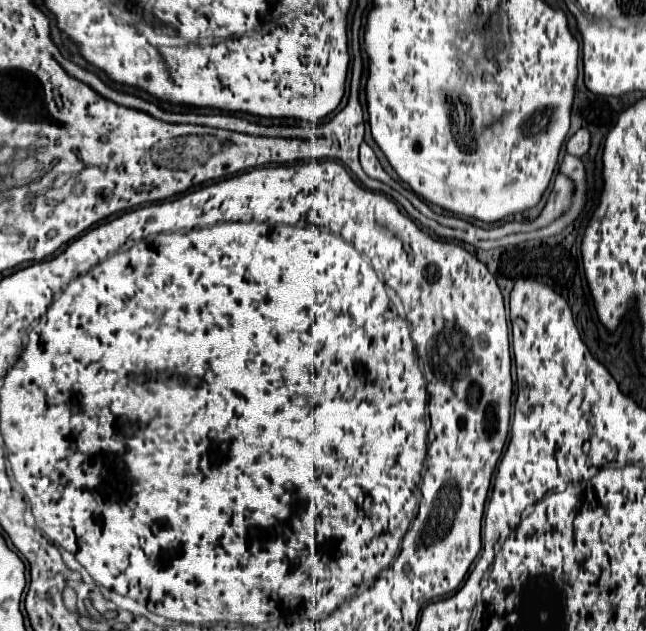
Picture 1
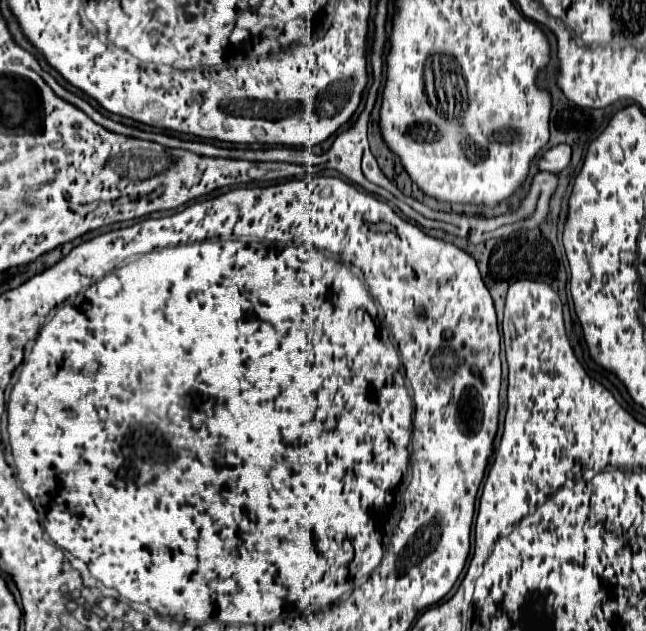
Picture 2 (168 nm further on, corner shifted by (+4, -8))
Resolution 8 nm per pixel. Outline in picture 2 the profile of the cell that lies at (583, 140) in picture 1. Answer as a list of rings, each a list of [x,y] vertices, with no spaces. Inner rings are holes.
[[[557,145],[553,149],[549,149],[541,161],[539,161],[539,169],[541,171],[553,171],[559,173],[563,171],[571,161],[571,147],[569,145]]]

